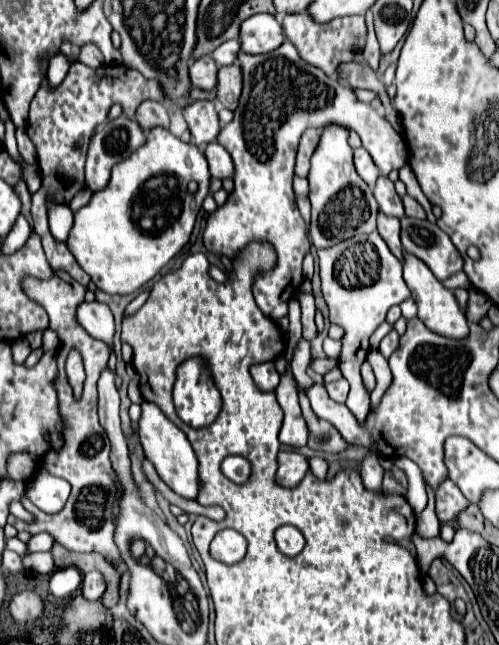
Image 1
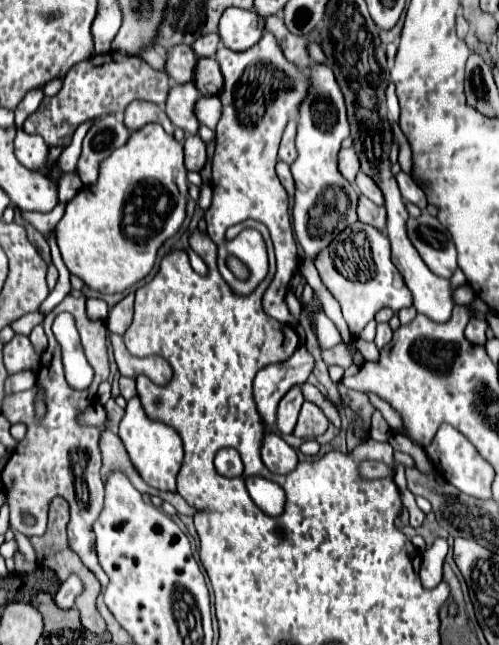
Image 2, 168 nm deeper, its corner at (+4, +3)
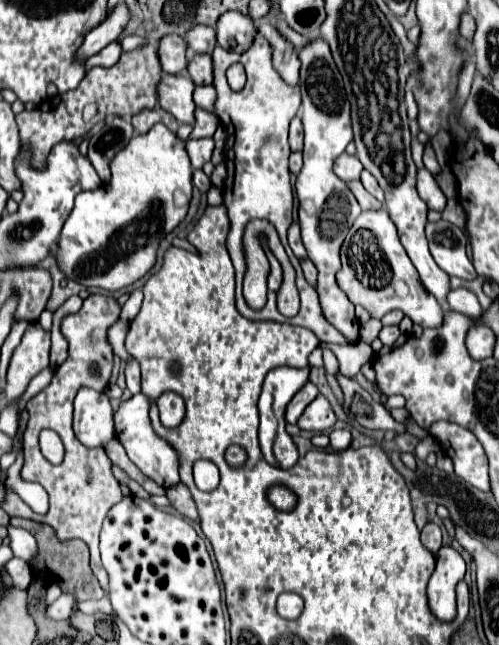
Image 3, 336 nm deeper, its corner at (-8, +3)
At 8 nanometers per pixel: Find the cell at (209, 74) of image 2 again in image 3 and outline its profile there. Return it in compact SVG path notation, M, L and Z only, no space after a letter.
M196 55L188 63L188 73L196 85L212 85L212 57L210 55Z

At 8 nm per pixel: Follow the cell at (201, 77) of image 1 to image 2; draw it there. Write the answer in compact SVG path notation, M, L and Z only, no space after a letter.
M174 45L168 49L166 59L166 73L176 83L188 83L192 81L192 69L196 67L196 55L192 55L192 49L188 45Z

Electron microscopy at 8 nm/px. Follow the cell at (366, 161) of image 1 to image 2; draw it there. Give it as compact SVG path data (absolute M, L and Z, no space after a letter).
M350 147L350 149L342 149L338 153L338 171L350 181L354 183L354 177L356 173L360 171L360 163L356 159L356 151Z

